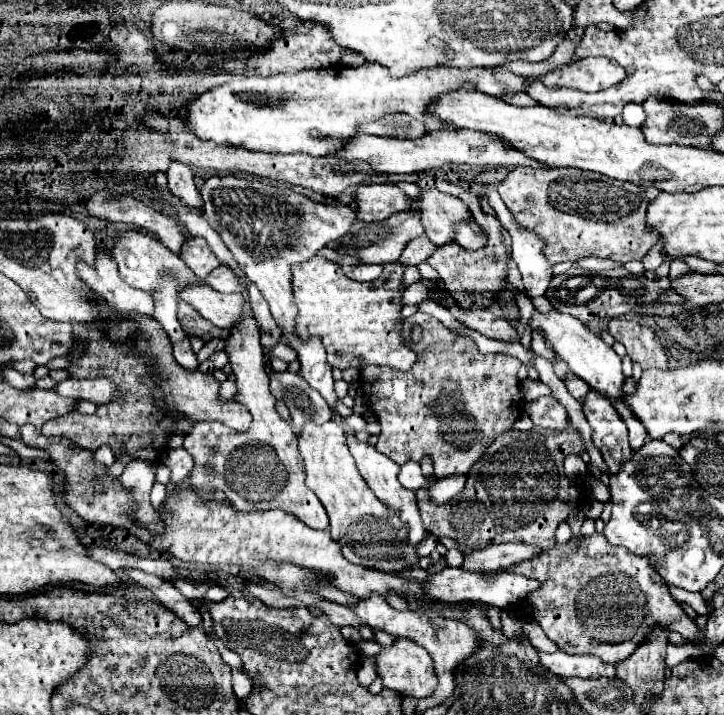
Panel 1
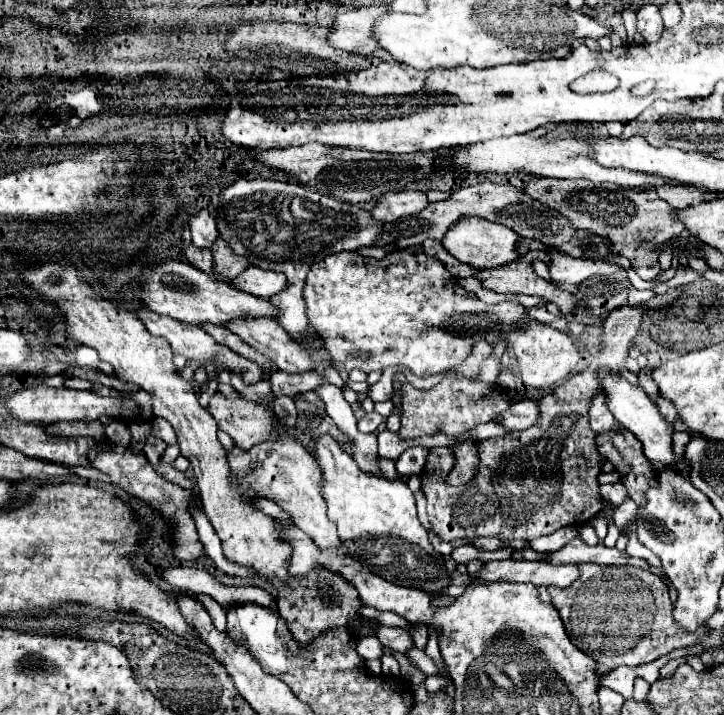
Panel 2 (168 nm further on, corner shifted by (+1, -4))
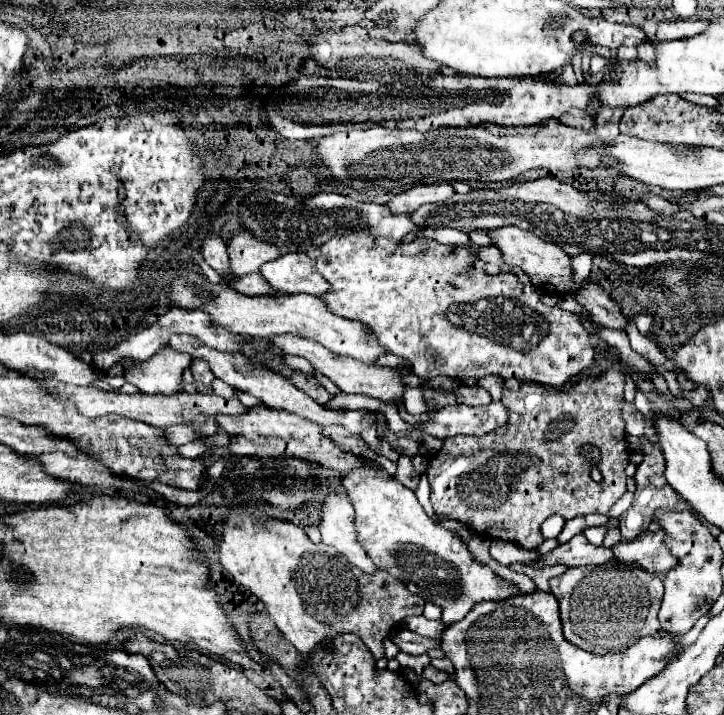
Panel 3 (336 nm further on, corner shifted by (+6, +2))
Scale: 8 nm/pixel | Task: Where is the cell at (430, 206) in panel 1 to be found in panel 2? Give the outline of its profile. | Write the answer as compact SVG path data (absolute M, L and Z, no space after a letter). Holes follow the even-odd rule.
M460 218L458 222L454 222L446 234L442 236L440 244L448 250L450 256L454 256L456 260L470 264L474 268L490 268L490 266L502 266L508 264L516 258L520 258L520 254L516 254L516 238L518 234L502 224L494 224L486 218Z

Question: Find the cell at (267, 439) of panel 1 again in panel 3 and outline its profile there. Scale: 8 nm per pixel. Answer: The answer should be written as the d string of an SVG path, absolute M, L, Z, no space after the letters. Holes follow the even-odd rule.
M335 494L335 496L327 498L327 504L321 508L321 526L319 526L319 532L321 532L321 538L323 538L325 544L335 546L351 564L355 564L357 568L361 568L365 574L377 572L377 566L373 564L373 560L367 556L367 552L357 542L357 530L353 528L353 506L347 500L347 496Z

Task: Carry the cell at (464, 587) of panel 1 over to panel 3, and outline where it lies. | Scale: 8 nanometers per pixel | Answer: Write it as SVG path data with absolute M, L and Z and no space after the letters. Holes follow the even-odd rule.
M583 534L573 536L569 542L561 544L549 554L543 554L539 562L533 562L531 566L543 568L543 566L553 566L553 564L565 564L569 568L573 566L587 566L587 564L607 564L607 562L617 562L613 556L611 548L605 546L593 546Z

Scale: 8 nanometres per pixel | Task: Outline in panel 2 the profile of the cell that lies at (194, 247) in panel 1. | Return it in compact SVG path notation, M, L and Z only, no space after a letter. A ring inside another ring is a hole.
M216 238L214 246L210 250L212 250L212 260L214 260L214 274L212 274L214 280L234 278L248 266L248 260L234 256L230 246L222 238Z

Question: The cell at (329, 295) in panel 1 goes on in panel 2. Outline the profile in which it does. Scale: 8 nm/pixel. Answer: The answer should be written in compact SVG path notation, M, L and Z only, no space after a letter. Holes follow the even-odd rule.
M406 248L402 252L394 252L382 260L362 258L356 252L340 252L330 254L318 262L314 262L306 274L304 282L304 300L308 308L310 326L314 326L316 334L324 340L324 348L334 362L346 366L346 370L384 370L394 364L404 364L416 376L428 378L432 374L440 374L442 370L458 368L466 354L470 352L472 342L486 340L496 344L500 338L506 338L510 350L514 350L518 368L522 372L522 380L526 386L534 388L550 388L562 382L578 364L580 350L570 336L540 322L532 322L532 326L522 318L524 308L518 302L502 302L496 306L488 306L480 300L472 300L464 296L464 290L452 284L452 276L444 270L444 266L426 254L422 248Z

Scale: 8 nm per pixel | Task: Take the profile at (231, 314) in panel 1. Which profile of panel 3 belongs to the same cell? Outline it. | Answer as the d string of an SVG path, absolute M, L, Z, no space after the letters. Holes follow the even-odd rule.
M283 334L283 336L273 336L271 338L275 346L279 346L285 354L293 354L293 356L303 356L307 358L319 372L323 372L327 378L331 378L343 392L347 394L363 394L369 398L377 398L381 402L395 402L397 410L403 408L403 392L405 392L405 382L401 380L401 374L397 368L391 366L373 366L373 364L363 364L359 360L353 360L349 356L339 356L329 352L327 348L323 348L321 344L313 342L313 340L305 340L293 334Z

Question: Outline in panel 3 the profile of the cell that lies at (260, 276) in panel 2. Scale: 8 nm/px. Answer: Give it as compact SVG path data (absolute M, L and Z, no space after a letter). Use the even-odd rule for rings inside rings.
M303 252L285 254L261 268L261 276L285 294L313 294L323 296L329 292L327 280L317 272L315 260Z

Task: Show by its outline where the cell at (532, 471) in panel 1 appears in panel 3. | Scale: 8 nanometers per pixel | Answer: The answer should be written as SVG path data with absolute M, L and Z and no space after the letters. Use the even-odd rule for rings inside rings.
M615 366L613 370L609 370L605 376L601 378L587 378L587 380L581 380L573 386L565 386L565 390L561 388L545 388L545 386L539 386L539 384L523 384L519 390L503 390L503 398L501 402L509 408L509 420L505 422L505 426L477 438L477 436L453 436L449 440L445 440L445 446L441 448L441 452L437 456L431 458L431 470L429 470L429 484L431 484L431 504L433 504L433 510L439 512L439 514L447 514L451 516L453 520L465 524L467 528L471 528L473 532L477 534L485 534L485 536L491 536L495 540L507 540L507 542L517 542L521 544L523 548L529 548L529 550L537 550L541 544L543 544L543 536L541 536L541 524L553 516L553 514L559 514L563 516L565 520L569 518L575 518L575 516L587 516L587 514L607 514L609 508L627 492L625 488L625 466L627 466L627 458L629 458L629 444L625 440L625 420L621 416L621 408L623 408L623 388L625 388L625 374L621 372L619 366ZM587 448L595 448L599 450L599 462L597 462L597 468L601 470L603 474L603 480L597 484L591 480L591 460L583 456L583 450Z

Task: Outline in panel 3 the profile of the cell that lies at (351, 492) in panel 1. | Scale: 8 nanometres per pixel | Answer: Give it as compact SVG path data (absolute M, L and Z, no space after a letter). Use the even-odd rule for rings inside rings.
M377 464L351 470L343 476L343 486L355 508L359 542L369 558L379 570L397 576L409 592L437 604L443 610L441 620L447 626L459 622L483 600L505 600L523 594L513 582L503 580L489 566L471 558L469 548L459 534L439 526L429 514L425 514L415 494Z

